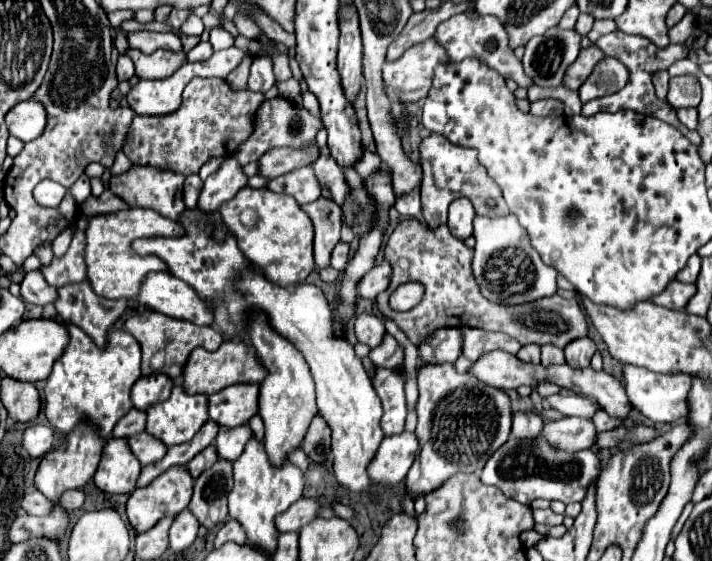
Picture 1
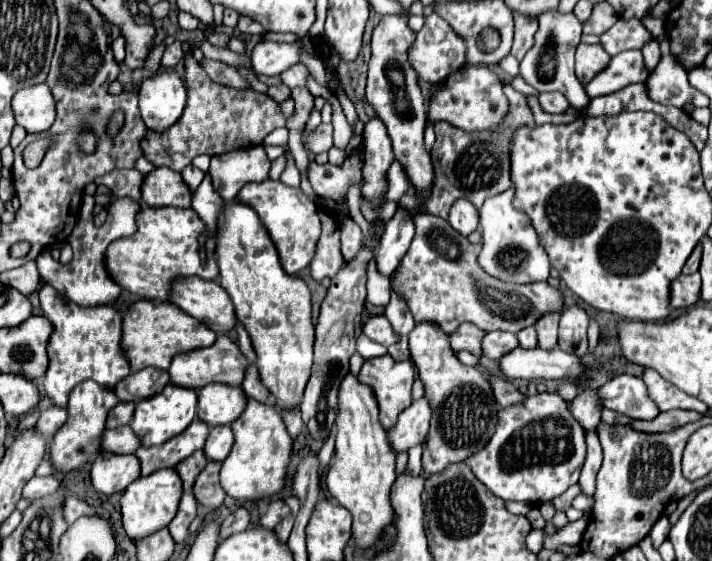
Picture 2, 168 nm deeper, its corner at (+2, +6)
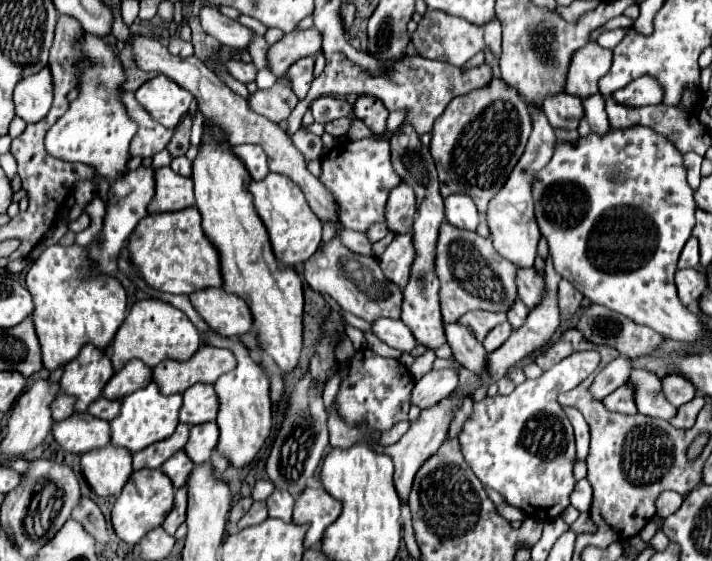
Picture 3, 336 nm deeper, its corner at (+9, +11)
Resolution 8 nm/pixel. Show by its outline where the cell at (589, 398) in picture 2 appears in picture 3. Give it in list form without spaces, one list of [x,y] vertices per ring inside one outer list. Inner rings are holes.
[[[618,357],[612,363],[608,363],[594,379],[594,383],[590,385],[590,395],[598,401],[602,401],[608,393],[616,391],[618,387],[622,387],[628,379],[628,373],[632,373],[632,365],[628,359]]]

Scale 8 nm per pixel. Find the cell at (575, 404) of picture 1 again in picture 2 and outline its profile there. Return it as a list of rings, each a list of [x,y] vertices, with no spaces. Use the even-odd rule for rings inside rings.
[[[631,374],[615,376],[599,388],[599,396],[605,408],[623,412],[633,420],[653,420],[659,414],[659,408],[647,394],[647,386],[643,386],[643,378]]]

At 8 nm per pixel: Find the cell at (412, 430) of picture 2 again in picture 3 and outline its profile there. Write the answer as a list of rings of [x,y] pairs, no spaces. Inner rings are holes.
[[[452,369],[426,373],[420,381],[416,381],[410,393],[410,405],[420,407],[422,411],[430,409],[430,405],[442,401],[456,387],[458,387],[458,375]]]

